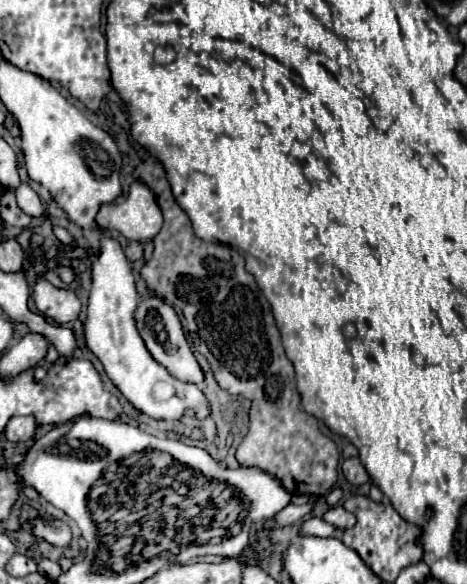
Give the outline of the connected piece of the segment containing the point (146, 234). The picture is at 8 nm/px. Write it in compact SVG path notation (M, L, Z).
M134 181L124 203L104 205L96 221L108 231L120 231L130 241L148 243L160 233L164 217L152 191L144 183Z

